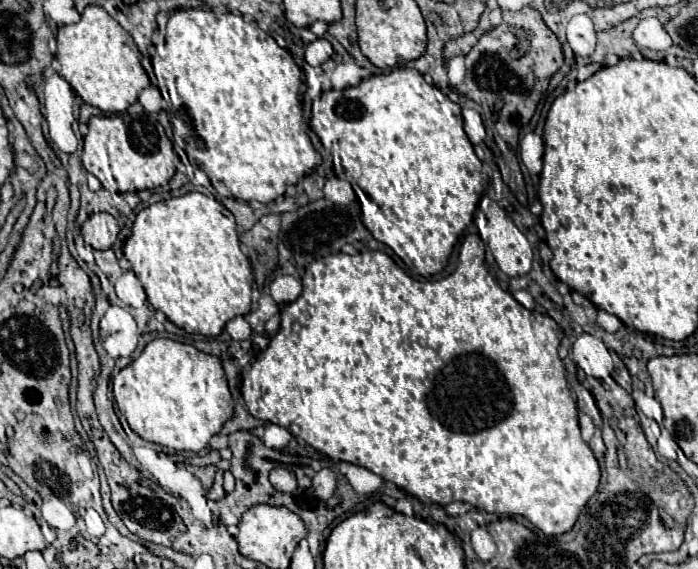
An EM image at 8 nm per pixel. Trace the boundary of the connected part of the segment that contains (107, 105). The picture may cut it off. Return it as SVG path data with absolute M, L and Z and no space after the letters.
M90 5L74 25L58 29L60 75L72 85L72 89L84 99L84 103L98 107L104 113L122 113L126 107L138 101L142 89L150 85L150 79L141 65L142 55L128 35L128 31L110 17L102 7Z

